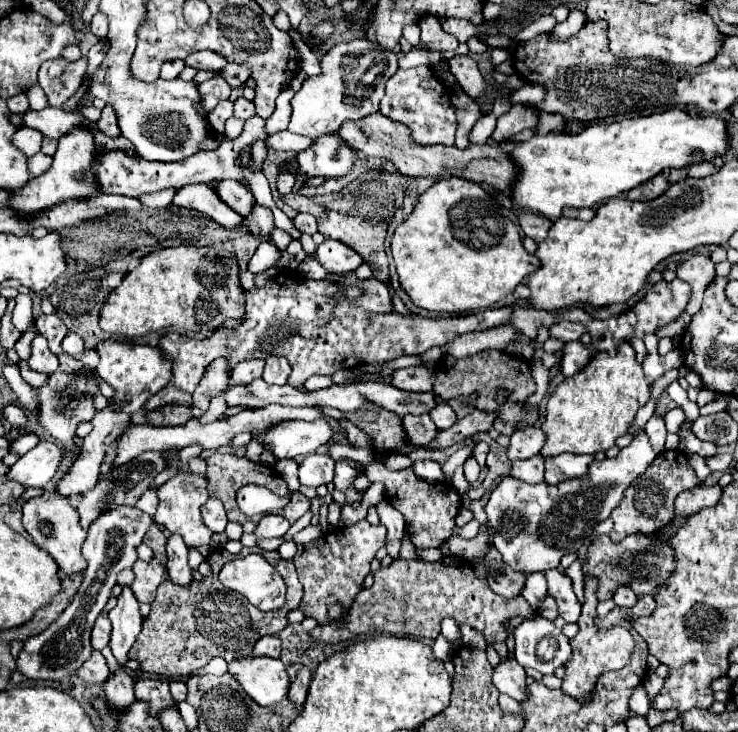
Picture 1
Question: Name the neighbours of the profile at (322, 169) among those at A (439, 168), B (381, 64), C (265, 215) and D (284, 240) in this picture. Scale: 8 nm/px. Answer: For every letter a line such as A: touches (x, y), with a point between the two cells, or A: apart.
A: touches (348, 144)
B: touches (326, 134)
C: apart
D: apart

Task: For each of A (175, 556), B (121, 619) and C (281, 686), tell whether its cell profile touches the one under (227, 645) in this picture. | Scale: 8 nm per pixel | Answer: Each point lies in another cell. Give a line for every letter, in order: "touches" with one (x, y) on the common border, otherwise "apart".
A: touches (179, 585)
B: touches (135, 639)
C: touches (240, 658)

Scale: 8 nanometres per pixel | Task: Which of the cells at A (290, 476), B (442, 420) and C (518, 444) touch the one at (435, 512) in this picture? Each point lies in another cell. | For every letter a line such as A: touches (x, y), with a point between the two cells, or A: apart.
A: apart
B: apart
C: apart

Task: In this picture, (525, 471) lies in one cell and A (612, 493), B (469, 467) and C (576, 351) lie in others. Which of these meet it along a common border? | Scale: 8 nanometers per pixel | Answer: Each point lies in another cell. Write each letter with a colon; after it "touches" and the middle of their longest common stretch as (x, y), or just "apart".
A: touches (526, 481)
B: apart
C: apart

